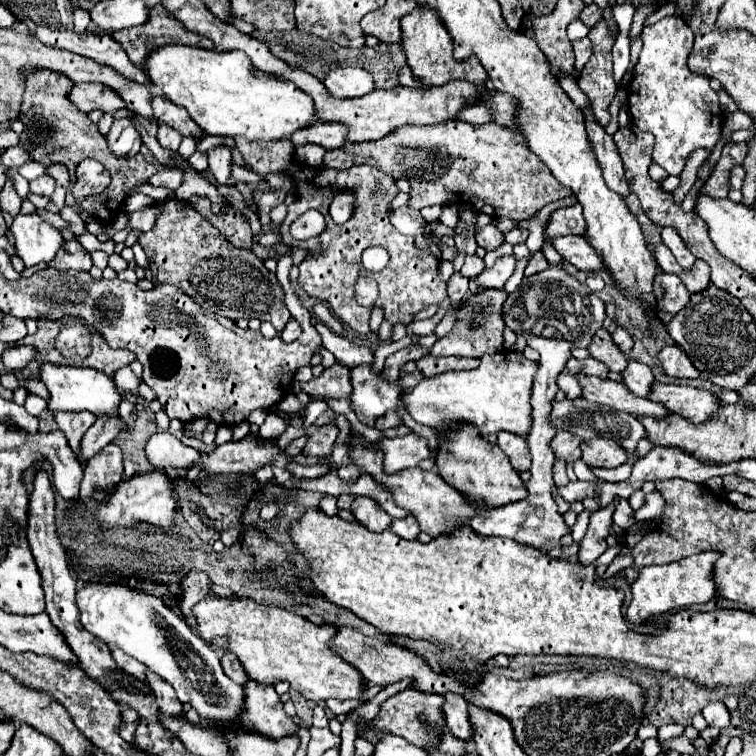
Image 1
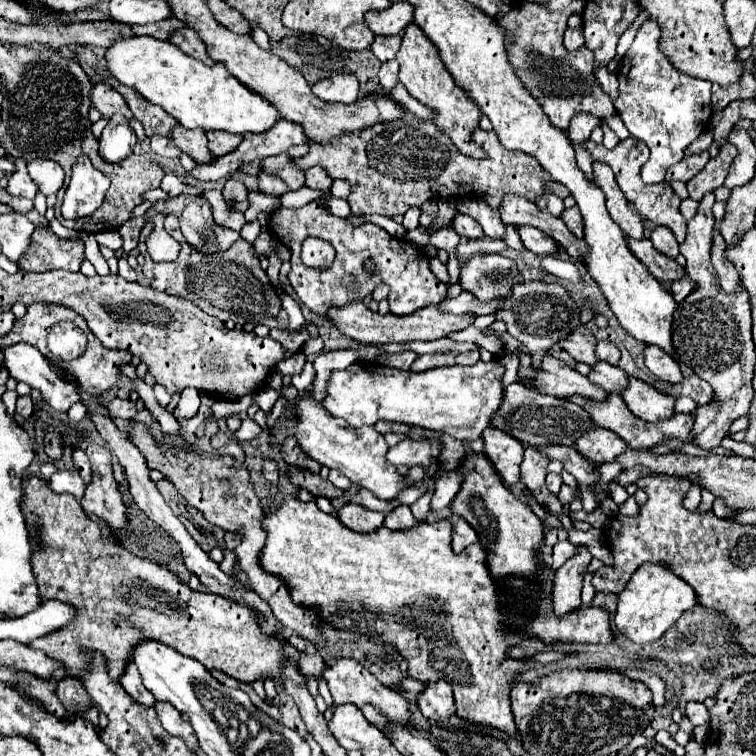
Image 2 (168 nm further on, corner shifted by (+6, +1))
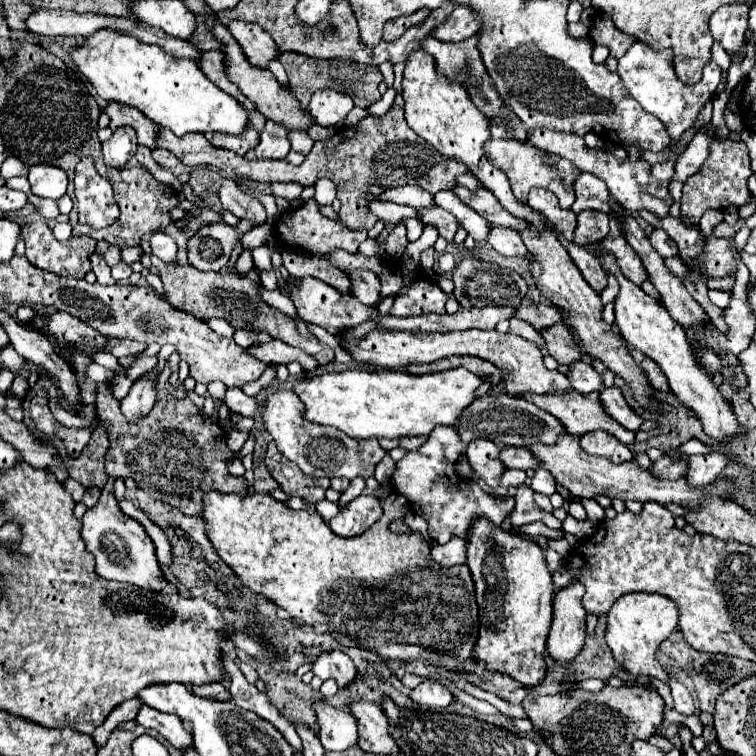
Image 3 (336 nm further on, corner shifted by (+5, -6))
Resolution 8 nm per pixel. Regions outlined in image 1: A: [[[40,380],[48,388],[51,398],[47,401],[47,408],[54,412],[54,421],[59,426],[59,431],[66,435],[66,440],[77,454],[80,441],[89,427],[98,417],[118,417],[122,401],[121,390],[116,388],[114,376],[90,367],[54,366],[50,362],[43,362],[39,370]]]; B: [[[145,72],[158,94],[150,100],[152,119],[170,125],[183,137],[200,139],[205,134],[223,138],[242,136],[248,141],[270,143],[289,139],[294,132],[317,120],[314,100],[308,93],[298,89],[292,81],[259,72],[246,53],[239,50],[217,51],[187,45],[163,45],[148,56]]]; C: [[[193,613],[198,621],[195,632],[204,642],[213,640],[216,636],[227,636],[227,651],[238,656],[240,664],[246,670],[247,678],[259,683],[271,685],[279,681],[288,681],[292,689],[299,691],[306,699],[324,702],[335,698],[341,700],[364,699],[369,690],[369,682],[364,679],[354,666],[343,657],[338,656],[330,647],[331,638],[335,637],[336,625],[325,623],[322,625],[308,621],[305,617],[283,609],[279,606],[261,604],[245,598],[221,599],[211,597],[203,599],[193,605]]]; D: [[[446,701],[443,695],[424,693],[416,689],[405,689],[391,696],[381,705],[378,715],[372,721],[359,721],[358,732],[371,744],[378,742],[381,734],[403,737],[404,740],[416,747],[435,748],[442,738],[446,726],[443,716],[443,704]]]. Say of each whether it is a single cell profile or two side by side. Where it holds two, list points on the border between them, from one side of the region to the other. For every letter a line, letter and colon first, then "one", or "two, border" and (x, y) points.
A: two, border (54, 412), (87, 410), (97, 417)
B: two, border (158, 95), (163, 95), (184, 107), (204, 134)
C: one
D: one

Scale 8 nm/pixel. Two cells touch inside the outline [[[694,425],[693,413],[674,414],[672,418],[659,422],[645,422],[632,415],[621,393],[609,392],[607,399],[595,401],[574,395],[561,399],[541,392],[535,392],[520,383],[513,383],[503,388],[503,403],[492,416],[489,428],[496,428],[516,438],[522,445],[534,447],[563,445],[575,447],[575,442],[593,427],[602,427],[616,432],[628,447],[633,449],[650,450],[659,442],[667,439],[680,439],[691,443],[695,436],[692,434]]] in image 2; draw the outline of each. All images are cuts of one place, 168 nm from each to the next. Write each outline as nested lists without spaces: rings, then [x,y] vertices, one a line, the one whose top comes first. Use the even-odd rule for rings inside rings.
[[[513,383],[503,388],[503,403],[492,416],[489,428],[496,428],[516,438],[522,445],[534,447],[563,445],[575,447],[575,442],[595,427],[590,414],[580,405],[567,399],[556,398],[535,392],[520,383]]]
[[[609,392],[607,399],[601,401],[584,399],[584,397],[578,395],[567,398],[567,401],[573,401],[574,404],[580,405],[583,410],[586,410],[590,414],[595,427],[602,427],[616,432],[626,441],[628,447],[633,449],[650,450],[659,442],[667,441],[670,438],[680,439],[684,443],[691,443],[695,439],[692,434],[693,413],[674,414],[672,418],[660,420],[659,422],[645,422],[645,420],[639,420],[637,416],[632,415],[622,399],[621,393]]]

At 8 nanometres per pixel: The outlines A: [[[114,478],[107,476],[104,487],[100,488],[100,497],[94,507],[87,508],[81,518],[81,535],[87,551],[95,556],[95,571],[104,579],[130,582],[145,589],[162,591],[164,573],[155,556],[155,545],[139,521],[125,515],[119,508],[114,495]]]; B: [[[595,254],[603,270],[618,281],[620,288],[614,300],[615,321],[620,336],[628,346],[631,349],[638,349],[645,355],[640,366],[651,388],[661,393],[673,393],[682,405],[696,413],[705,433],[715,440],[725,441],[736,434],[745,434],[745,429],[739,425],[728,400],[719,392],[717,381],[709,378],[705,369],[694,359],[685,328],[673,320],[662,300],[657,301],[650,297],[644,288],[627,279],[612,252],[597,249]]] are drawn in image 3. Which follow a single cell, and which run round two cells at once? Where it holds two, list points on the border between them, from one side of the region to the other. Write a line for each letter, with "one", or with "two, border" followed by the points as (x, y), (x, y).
A: one
B: two, border (645, 356), (651, 358), (660, 368), (672, 392)

